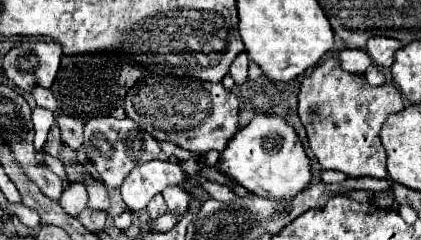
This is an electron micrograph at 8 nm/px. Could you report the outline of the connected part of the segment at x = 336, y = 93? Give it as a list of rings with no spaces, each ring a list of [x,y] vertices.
[[[327,59],[321,65],[317,65],[309,77],[303,77],[301,81],[301,91],[299,91],[299,117],[303,127],[307,129],[307,139],[309,145],[315,153],[315,157],[319,159],[323,169],[335,169],[335,171],[343,171],[349,177],[377,177],[383,179],[387,177],[387,155],[385,149],[379,141],[379,131],[381,125],[385,123],[385,119],[391,113],[401,111],[403,105],[403,97],[399,93],[399,89],[393,83],[385,83],[381,87],[373,87],[367,83],[367,79],[363,75],[353,75],[341,69],[337,59]]]

